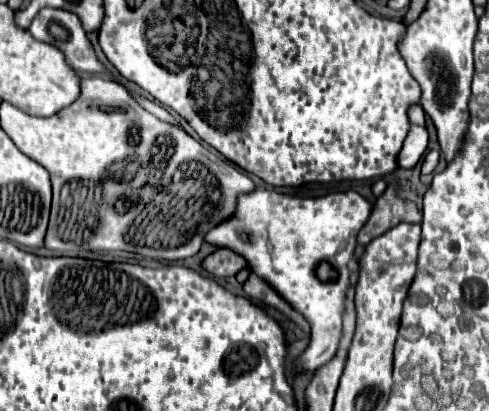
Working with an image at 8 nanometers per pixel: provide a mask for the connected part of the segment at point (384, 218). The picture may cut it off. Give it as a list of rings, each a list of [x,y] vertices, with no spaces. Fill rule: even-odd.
[[[381,194],[373,206],[371,218],[367,220],[365,228],[359,232],[357,240],[363,242],[365,246],[365,242],[371,242],[373,238],[397,226],[399,222],[421,222],[421,212],[409,200],[401,200],[399,196]]]

